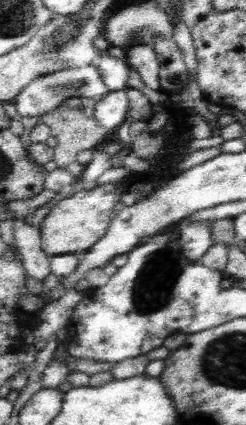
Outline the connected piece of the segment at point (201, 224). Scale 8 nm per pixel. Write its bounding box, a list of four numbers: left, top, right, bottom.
[177,219,214,263]

